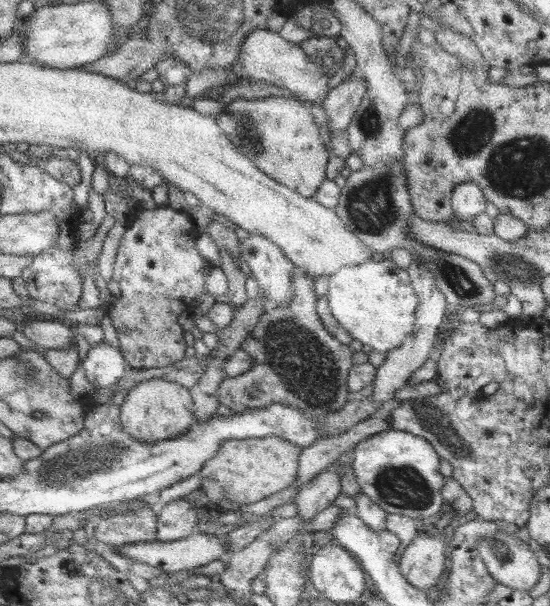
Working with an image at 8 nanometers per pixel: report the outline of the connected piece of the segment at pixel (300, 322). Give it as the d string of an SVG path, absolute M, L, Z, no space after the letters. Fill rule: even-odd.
M300 268L294 272L295 298L287 307L269 307L262 317L260 324L250 335L243 350L248 351L254 357L254 368L244 375L226 378L220 388L220 401L222 405L230 408L233 412L246 412L246 410L264 410L272 404L282 404L288 408L294 408L298 412L310 414L318 420L327 415L340 411L348 402L348 374L352 368L353 352L349 346L342 344L324 330L318 314L316 314L316 296L312 290L312 276L306 274Z

